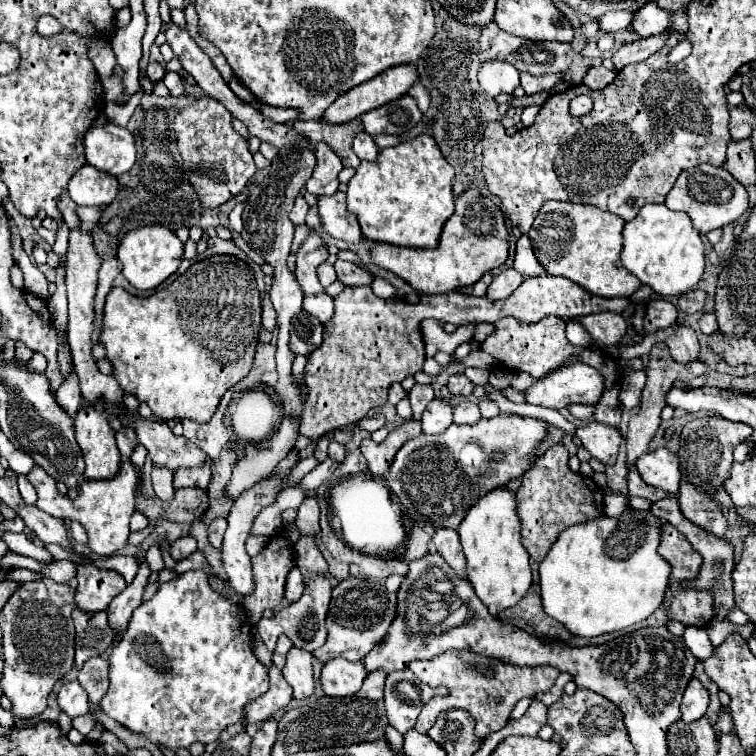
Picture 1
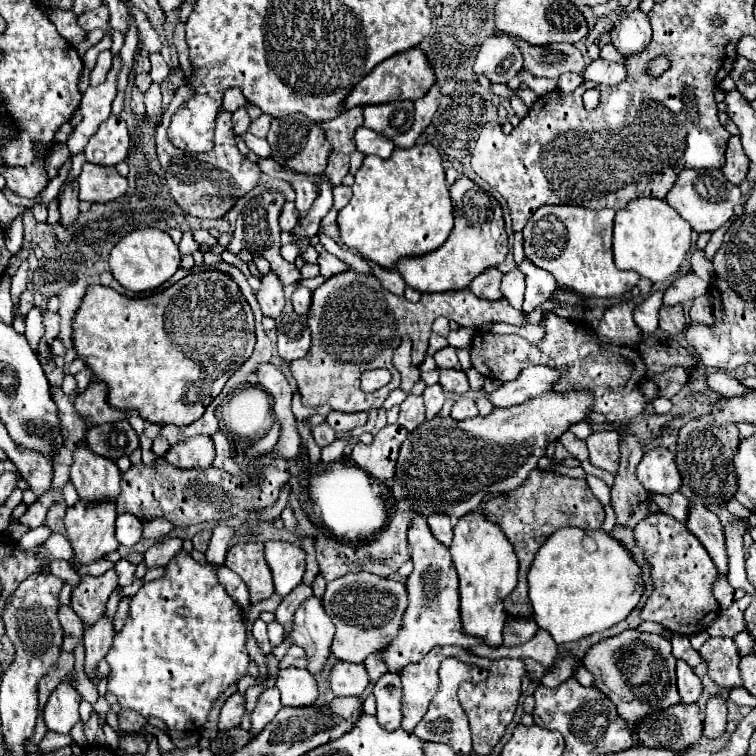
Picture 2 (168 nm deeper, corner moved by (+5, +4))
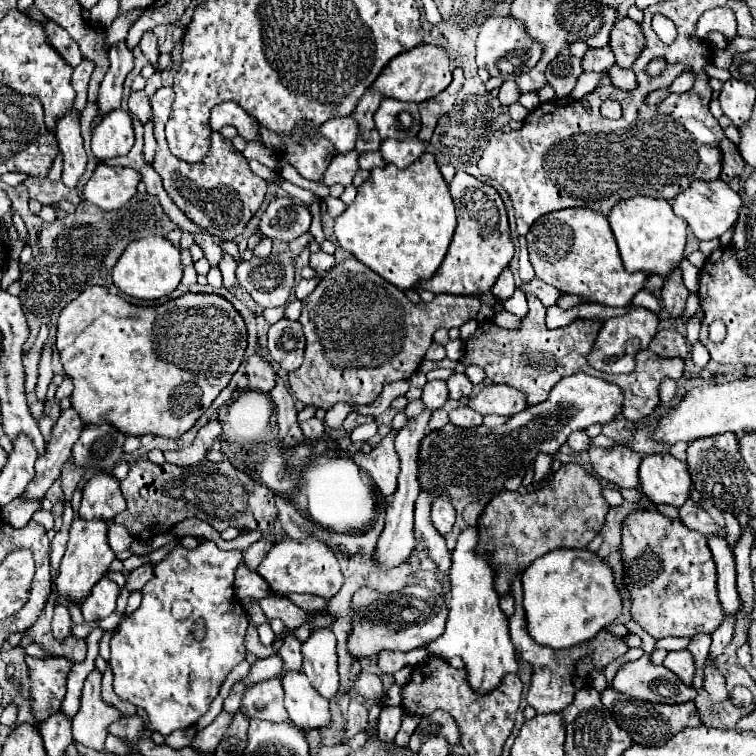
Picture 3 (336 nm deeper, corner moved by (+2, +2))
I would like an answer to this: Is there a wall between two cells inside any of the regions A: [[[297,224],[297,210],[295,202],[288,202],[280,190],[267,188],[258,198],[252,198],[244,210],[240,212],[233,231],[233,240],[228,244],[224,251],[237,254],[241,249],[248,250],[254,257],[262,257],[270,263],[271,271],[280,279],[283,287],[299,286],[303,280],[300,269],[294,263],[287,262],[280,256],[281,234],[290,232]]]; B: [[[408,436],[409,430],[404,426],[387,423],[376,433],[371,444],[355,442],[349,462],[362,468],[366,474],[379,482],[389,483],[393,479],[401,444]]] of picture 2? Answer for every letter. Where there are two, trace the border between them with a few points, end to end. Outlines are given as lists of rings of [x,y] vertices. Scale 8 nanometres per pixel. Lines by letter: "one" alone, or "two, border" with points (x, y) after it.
A: two, border (287, 201), (281, 208), (278, 219), (279, 228), (282, 231)
B: one

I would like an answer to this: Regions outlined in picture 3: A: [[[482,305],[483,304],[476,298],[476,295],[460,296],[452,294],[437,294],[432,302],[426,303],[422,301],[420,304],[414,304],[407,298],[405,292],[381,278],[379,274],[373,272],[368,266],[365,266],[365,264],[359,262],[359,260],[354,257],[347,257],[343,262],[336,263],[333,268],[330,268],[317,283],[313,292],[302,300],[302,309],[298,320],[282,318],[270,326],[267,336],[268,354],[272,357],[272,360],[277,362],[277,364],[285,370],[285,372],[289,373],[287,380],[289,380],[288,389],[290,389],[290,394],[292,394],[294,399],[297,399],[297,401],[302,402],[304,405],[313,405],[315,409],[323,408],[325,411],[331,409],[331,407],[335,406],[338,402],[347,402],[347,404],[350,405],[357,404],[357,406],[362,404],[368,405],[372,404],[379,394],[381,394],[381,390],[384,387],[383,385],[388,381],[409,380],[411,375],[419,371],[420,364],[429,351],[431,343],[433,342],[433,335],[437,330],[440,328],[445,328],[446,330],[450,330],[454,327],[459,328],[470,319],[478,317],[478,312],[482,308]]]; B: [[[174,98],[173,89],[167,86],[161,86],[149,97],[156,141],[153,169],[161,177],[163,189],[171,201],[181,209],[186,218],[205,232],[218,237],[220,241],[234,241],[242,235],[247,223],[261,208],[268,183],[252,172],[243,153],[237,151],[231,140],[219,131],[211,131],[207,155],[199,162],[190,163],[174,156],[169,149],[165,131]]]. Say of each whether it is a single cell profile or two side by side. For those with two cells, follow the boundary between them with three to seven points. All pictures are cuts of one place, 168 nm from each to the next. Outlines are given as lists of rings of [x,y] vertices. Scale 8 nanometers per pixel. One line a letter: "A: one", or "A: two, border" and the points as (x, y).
A: two, border (298, 320), (305, 342), (303, 359), (302, 363), (289, 373)
B: one

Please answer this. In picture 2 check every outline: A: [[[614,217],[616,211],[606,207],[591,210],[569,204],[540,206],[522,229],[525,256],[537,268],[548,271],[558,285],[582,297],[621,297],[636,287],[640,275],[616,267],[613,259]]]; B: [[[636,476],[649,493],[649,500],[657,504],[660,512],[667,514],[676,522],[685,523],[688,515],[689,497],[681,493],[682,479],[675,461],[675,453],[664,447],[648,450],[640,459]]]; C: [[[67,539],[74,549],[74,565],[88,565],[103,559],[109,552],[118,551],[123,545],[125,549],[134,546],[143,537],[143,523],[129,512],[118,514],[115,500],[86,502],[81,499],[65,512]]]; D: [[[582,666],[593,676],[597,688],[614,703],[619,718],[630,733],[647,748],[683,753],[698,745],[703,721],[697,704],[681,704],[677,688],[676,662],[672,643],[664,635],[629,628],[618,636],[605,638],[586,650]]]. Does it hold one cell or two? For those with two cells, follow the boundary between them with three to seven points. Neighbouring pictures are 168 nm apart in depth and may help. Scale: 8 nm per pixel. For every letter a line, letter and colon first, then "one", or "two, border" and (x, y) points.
A: one
B: two, border (679, 490), (667, 495), (664, 493), (649, 493)
C: two, border (119, 515), (114, 522), (114, 535), (120, 545)
D: two, border (680, 703), (651, 712), (634, 729), (634, 733)

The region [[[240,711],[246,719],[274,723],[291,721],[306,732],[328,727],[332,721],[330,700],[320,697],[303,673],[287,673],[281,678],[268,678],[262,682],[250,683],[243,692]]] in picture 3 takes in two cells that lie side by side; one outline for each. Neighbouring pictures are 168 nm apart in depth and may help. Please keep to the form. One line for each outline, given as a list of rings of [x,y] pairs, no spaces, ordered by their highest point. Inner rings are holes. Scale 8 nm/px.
[[[303,673],[282,675],[284,705],[291,723],[306,732],[328,727],[332,721],[330,700],[316,693]]]
[[[268,678],[250,683],[241,698],[240,711],[246,719],[274,723],[290,721],[284,705],[284,688],[281,678]]]

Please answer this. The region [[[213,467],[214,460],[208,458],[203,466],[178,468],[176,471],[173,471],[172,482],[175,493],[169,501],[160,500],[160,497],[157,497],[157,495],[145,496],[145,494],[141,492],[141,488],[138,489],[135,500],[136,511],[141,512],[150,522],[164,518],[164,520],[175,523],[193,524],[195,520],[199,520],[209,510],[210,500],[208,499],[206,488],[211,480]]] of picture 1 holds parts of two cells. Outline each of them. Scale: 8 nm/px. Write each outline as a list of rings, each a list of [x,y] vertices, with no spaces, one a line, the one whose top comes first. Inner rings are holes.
[[[208,458],[207,462],[200,467],[194,468],[178,468],[173,471],[173,486],[178,488],[201,488],[202,491],[206,491],[207,485],[212,477],[212,471],[214,467],[214,460]]]
[[[141,488],[137,490],[135,509],[150,522],[164,518],[171,522],[191,525],[209,510],[208,492],[202,491],[201,488],[175,489],[169,501],[160,500],[157,495],[145,496],[141,491]]]

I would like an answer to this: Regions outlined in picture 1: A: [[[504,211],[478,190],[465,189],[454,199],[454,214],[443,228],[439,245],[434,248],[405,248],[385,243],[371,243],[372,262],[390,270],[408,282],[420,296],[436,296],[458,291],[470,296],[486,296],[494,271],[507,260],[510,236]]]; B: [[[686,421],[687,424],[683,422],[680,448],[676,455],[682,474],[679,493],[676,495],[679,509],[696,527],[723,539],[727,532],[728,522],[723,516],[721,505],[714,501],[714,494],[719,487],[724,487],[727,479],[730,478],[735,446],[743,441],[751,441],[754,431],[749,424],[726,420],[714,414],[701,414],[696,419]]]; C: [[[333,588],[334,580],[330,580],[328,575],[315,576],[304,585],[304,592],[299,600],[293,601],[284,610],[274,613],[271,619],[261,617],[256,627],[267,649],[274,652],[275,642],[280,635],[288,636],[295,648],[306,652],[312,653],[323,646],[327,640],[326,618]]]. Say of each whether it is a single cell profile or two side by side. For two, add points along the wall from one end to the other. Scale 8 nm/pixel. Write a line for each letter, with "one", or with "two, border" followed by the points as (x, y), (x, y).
A: two, border (493, 273), (490, 270), (486, 271), (474, 283), (465, 285), (457, 290)
B: two, border (681, 482), (688, 481), (713, 497)
C: one

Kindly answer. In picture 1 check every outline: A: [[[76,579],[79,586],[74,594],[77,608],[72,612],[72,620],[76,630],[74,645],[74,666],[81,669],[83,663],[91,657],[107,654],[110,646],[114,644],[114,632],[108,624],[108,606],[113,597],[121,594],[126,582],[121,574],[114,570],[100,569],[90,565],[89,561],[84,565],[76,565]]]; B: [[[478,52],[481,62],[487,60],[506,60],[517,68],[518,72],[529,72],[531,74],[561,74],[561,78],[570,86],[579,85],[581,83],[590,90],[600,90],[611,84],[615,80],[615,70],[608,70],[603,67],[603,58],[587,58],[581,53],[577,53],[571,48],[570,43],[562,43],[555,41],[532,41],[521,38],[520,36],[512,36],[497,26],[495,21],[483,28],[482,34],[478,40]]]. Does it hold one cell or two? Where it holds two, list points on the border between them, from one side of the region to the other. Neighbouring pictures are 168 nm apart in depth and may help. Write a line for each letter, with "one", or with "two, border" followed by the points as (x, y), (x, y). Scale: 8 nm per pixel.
A: two, border (77, 609), (84, 611), (104, 609), (107, 611)
B: two, border (602, 65), (591, 67), (583, 76), (583, 82)

